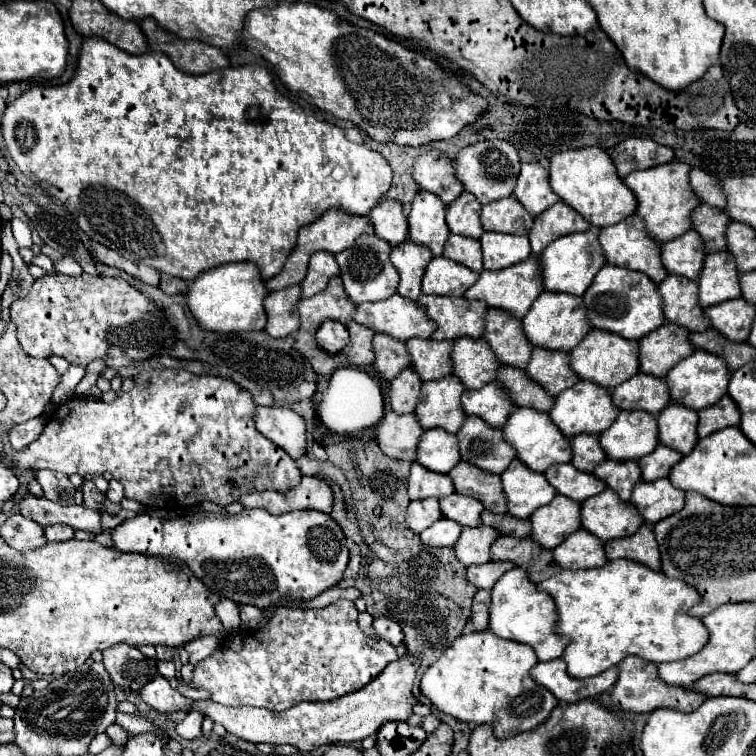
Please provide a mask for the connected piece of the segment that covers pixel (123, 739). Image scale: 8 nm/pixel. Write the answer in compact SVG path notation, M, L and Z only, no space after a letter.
M115 723L110 725L105 732L114 745L123 746L129 739L128 733Z

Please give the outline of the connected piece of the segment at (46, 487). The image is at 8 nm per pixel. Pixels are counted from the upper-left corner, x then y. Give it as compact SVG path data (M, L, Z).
M37 470L35 480L41 484L45 498L49 498L49 500L53 500L61 506L73 504L75 488L65 474L59 474L59 472L53 472L53 470Z

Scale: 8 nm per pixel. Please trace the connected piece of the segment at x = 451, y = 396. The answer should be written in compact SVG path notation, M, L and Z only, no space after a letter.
M453 374L433 380L433 382L423 382L421 386L421 398L415 408L415 416L421 424L423 430L431 428L443 428L451 434L457 432L461 426L461 420L465 418L465 412L461 412L461 392L463 384L457 382Z

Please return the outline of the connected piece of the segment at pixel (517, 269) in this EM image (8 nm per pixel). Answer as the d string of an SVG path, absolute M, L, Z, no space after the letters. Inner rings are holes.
M531 256L529 260L491 272L491 270L483 270L477 278L477 282L463 294L465 300L481 300L485 302L489 308L501 308L509 314L513 314L515 318L523 318L525 310L533 304L533 300L541 294L541 280L537 280L537 258Z

